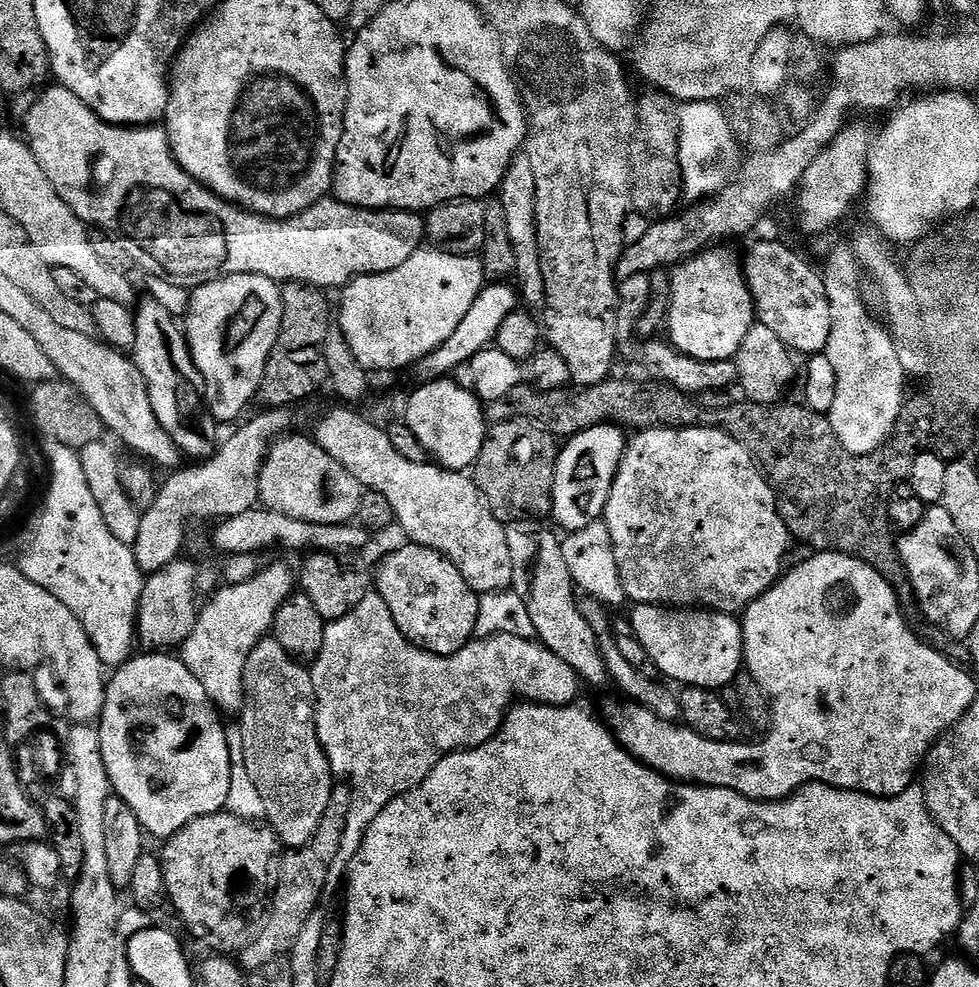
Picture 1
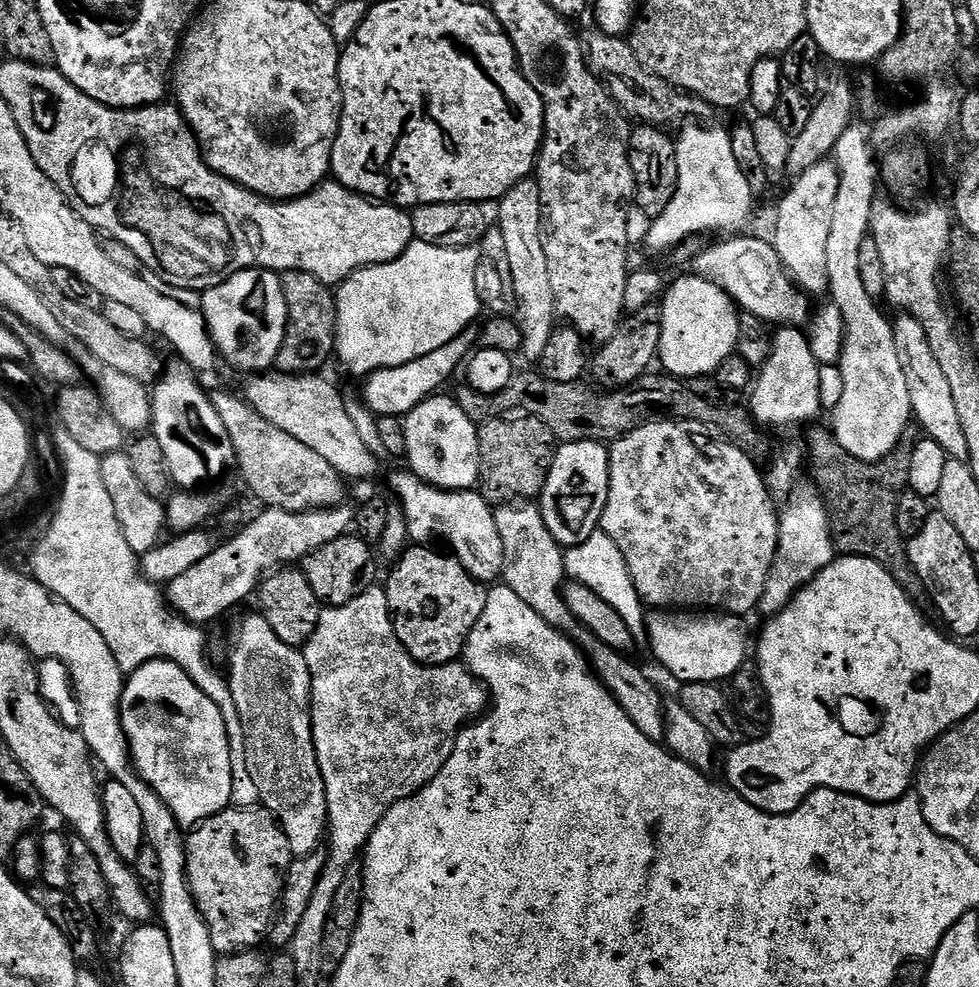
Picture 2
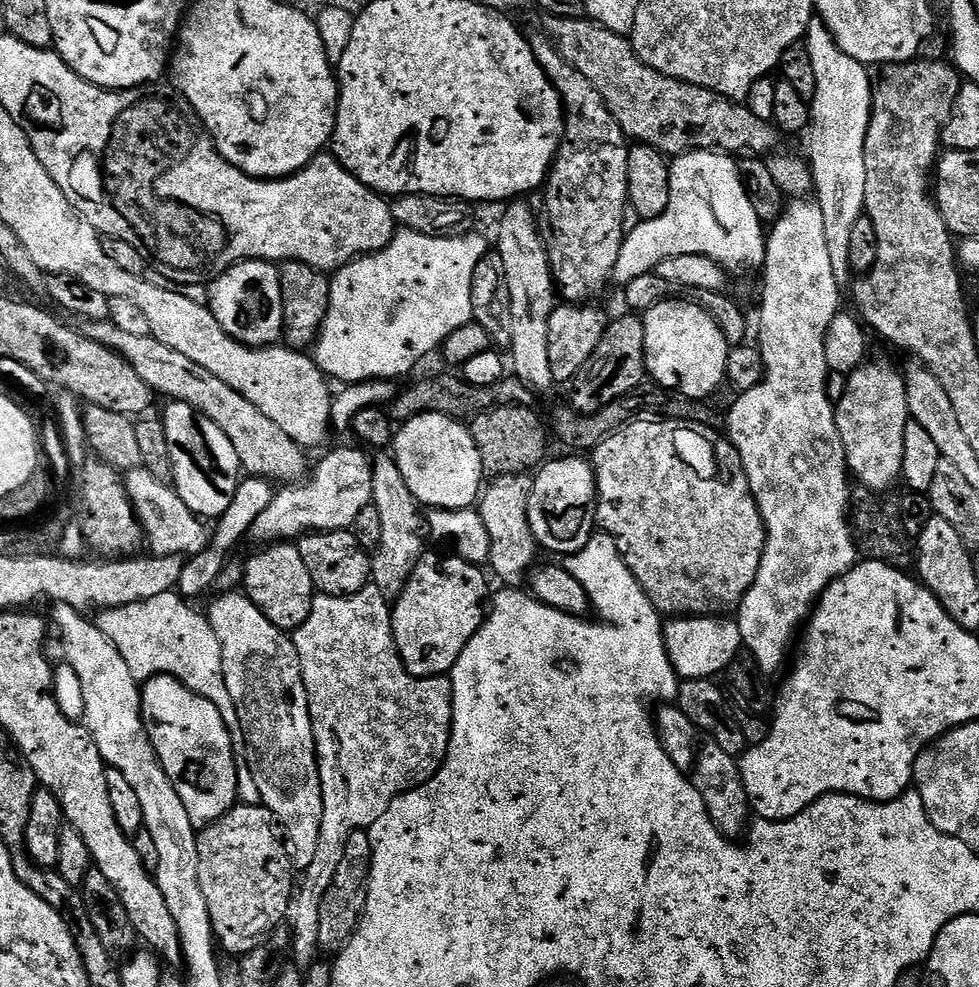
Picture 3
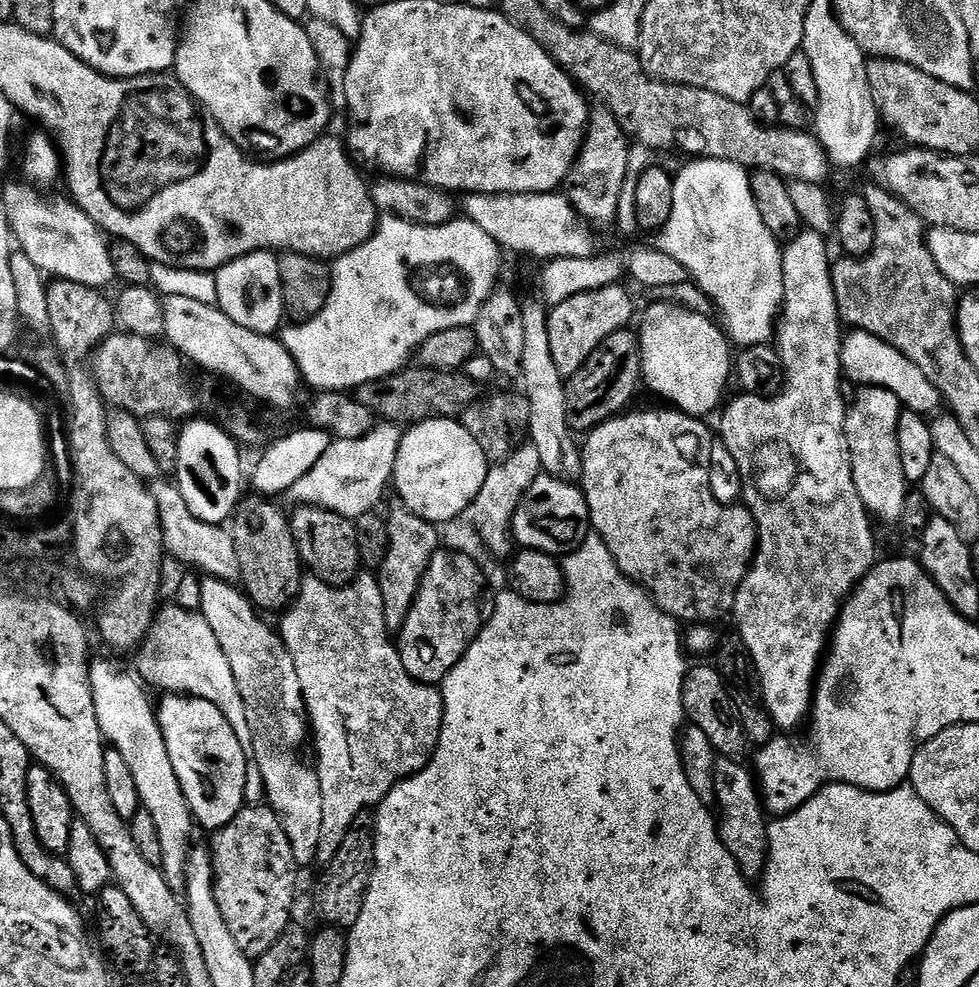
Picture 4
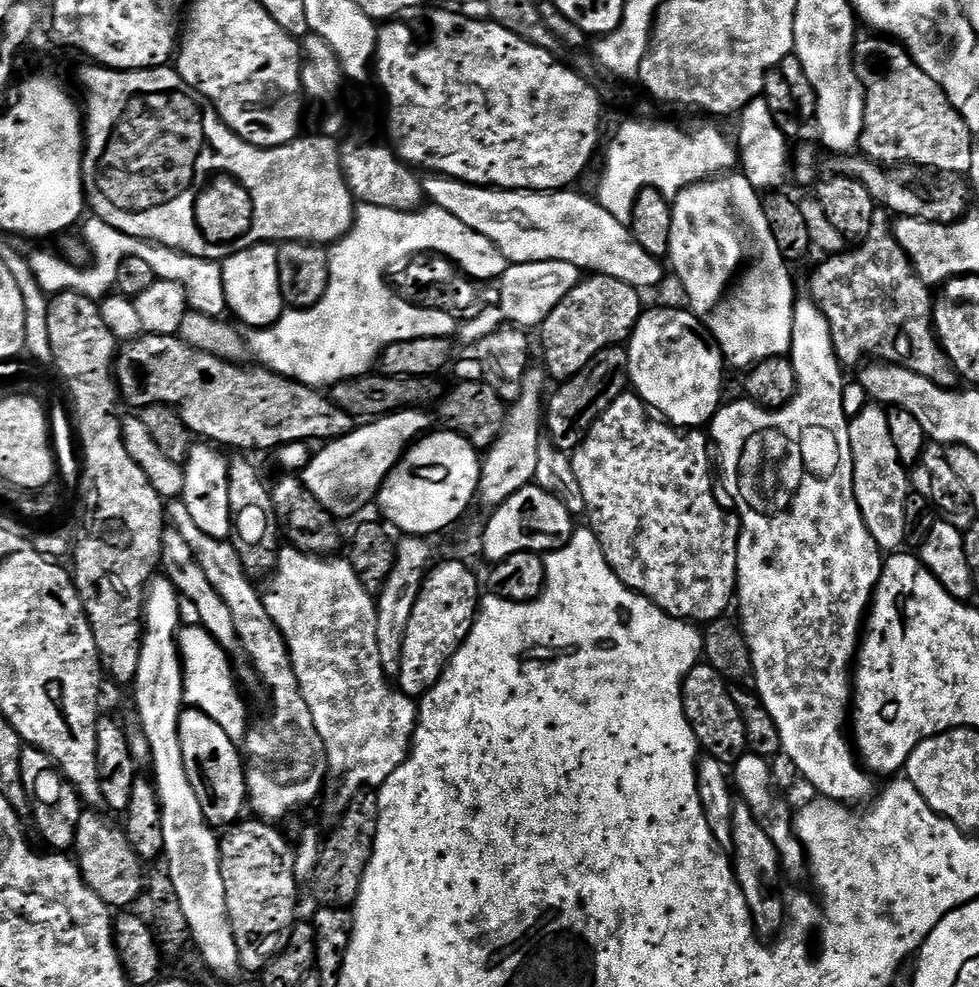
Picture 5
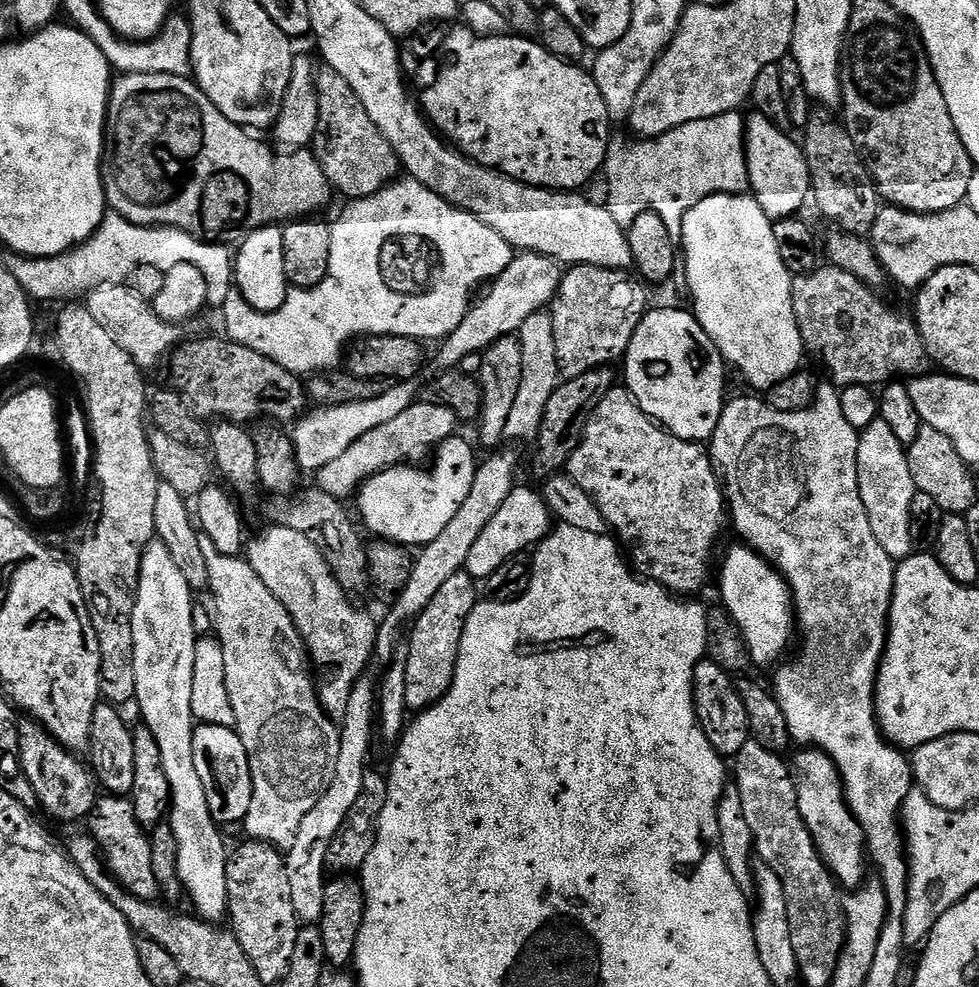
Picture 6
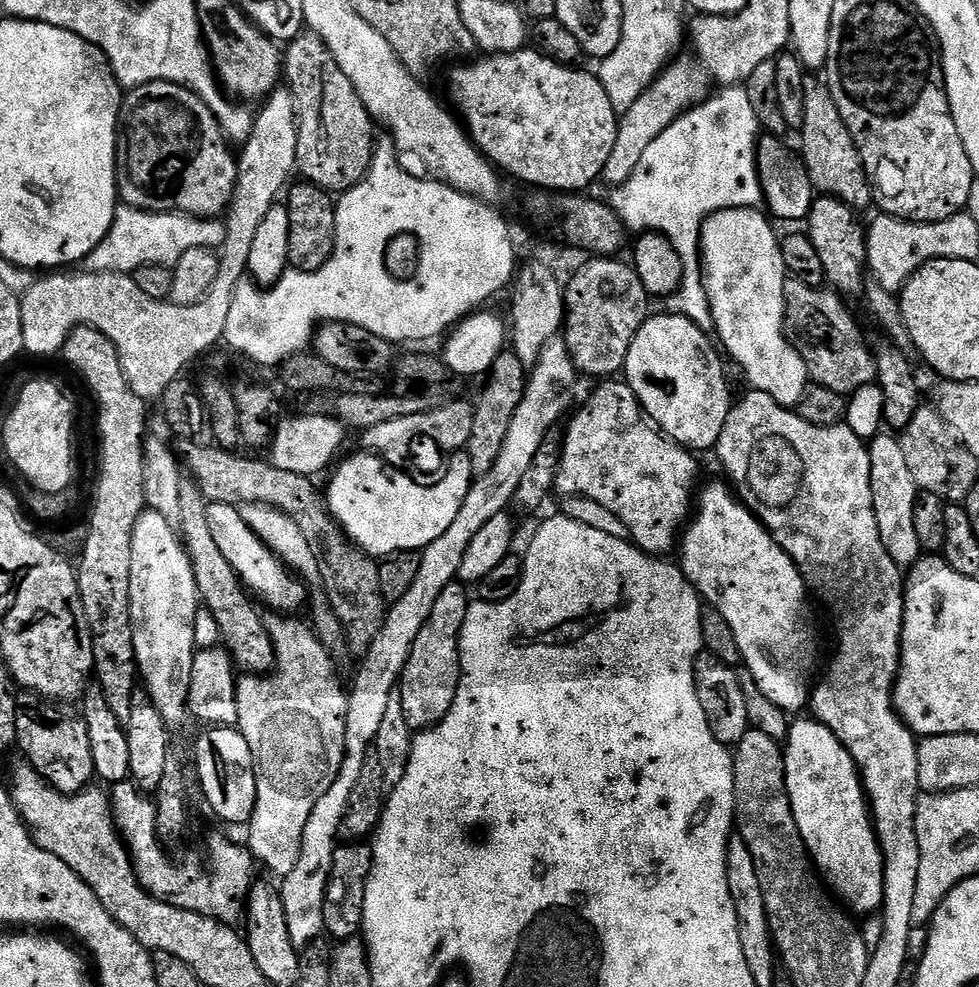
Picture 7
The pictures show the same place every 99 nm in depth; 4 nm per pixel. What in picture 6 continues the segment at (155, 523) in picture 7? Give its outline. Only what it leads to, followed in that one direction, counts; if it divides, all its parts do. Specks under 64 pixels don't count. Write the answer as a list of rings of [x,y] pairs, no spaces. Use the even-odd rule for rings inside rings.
[[[156,538],[145,547],[140,557],[140,571],[134,580],[132,602],[132,681],[134,682],[134,704],[140,707],[140,716],[148,727],[150,740],[157,744],[160,752],[161,770],[167,784],[167,795],[172,800],[172,813],[166,820],[172,823],[172,840],[176,843],[176,876],[192,899],[195,915],[205,922],[220,922],[228,911],[228,877],[226,855],[220,849],[220,832],[208,810],[206,794],[194,770],[192,757],[192,733],[194,719],[191,714],[192,685],[196,683],[196,645],[198,635],[193,626],[192,592],[183,572],[177,567],[163,542]]]

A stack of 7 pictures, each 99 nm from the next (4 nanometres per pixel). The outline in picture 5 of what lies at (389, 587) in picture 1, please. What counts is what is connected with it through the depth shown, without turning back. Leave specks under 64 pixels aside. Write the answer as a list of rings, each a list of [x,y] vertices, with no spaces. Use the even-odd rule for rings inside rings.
[[[455,558],[439,564],[440,561],[424,579],[418,602],[414,602],[414,614],[410,614],[410,626],[406,626],[406,642],[402,646],[398,687],[413,698],[423,697],[439,682],[452,656],[470,634],[482,599],[482,587],[464,560]]]

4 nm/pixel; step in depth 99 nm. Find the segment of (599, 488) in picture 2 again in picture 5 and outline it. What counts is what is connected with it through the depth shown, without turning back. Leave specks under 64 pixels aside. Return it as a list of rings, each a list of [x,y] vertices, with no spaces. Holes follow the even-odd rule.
[[[529,486],[518,490],[506,502],[491,509],[488,525],[482,529],[484,540],[484,557],[488,564],[495,566],[504,559],[519,552],[536,552],[547,554],[566,546],[574,531],[574,514],[554,498],[554,494],[546,494],[546,490]]]

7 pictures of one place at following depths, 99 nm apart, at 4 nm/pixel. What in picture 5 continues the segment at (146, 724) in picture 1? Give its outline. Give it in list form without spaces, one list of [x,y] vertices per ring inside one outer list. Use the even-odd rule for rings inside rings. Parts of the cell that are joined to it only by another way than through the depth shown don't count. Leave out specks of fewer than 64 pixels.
[[[191,706],[180,713],[180,741],[182,742],[182,762],[186,762],[186,774],[190,778],[190,786],[194,786],[194,794],[198,794],[198,802],[202,806],[202,814],[213,826],[231,826],[241,819],[248,798],[248,781],[244,779],[245,761],[241,749],[204,712]]]

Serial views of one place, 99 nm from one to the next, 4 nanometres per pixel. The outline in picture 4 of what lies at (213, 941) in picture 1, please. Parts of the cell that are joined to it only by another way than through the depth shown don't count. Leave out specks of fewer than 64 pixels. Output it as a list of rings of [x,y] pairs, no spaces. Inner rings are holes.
[[[245,806],[241,808],[240,813],[230,821],[225,828],[221,828],[219,832],[211,837],[210,851],[212,853],[212,881],[214,882],[214,898],[218,902],[218,910],[222,910],[222,918],[226,918],[226,927],[230,929],[230,934],[234,938],[234,942],[238,942],[238,950],[242,950],[250,958],[255,958],[266,954],[266,950],[270,950],[270,946],[274,946],[274,942],[278,942],[278,938],[286,930],[286,926],[293,923],[292,916],[292,891],[296,888],[296,871],[297,865],[292,859],[292,851],[290,850],[290,838],[286,838],[286,834],[280,825],[280,819],[276,813],[267,806]]]

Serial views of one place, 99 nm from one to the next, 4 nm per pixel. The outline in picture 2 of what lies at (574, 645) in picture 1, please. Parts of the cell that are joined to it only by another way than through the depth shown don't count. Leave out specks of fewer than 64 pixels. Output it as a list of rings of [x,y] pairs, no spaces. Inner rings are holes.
[[[516,500],[512,504],[502,504],[495,509],[498,534],[502,538],[502,554],[504,555],[503,587],[514,590],[538,618],[550,622],[558,631],[575,640],[581,652],[587,658],[600,680],[610,690],[610,694],[626,711],[634,726],[641,730],[646,738],[656,743],[663,743],[667,737],[665,730],[663,697],[652,685],[652,680],[636,664],[631,664],[629,657],[615,652],[604,645],[590,629],[584,628],[576,620],[574,614],[567,609],[563,598],[566,573],[564,571],[565,549],[546,530],[546,522],[540,513],[539,503],[530,500]]]

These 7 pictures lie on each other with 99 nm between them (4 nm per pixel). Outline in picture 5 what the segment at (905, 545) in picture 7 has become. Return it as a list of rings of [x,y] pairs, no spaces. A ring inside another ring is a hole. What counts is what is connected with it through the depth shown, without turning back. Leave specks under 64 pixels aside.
[[[868,402],[865,405],[860,413],[857,411],[851,417],[848,426],[850,450],[854,454],[854,494],[858,498],[858,510],[862,510],[866,530],[870,530],[881,553],[892,554],[903,549],[906,544],[906,498],[910,494],[910,472],[898,458],[898,449],[894,446],[894,438],[890,438],[890,422],[887,411],[875,402]]]

